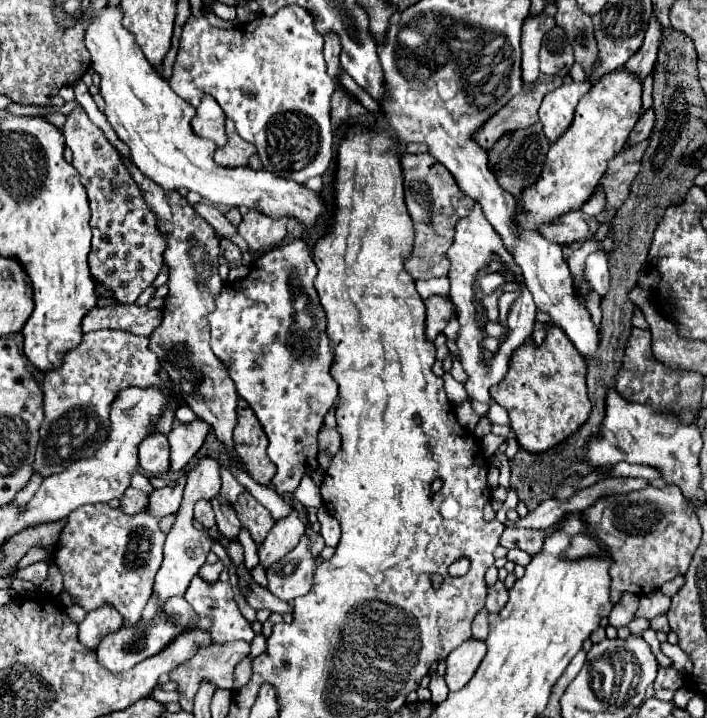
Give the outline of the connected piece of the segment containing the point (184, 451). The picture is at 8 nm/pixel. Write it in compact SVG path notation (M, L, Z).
M195 420L191 424L175 424L167 434L171 448L171 472L179 472L203 446L205 436L209 432L209 424L203 420Z

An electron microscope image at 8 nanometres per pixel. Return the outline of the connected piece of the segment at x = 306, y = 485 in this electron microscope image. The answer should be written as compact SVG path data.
M307 476L301 480L301 484L297 486L297 490L295 490L293 494L285 494L285 496L283 496L283 500L285 500L287 504L291 504L291 498L297 498L305 508L307 508L307 506L319 508L319 506L323 504L321 494L319 494L319 486L317 486L311 478L307 478Z

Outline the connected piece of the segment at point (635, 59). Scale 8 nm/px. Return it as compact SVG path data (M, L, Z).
M651 14L649 28L647 28L647 32L645 32L643 46L639 48L639 52L635 52L635 56L631 56L631 60L627 60L625 70L641 76L641 80L643 80L643 78L653 70L653 64L655 64L655 60L657 60L659 40L661 40L661 24L659 24L657 16Z

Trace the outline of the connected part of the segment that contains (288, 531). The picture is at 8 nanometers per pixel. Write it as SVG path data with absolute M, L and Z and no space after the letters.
M291 512L287 518L275 522L265 542L259 546L259 564L267 570L271 564L279 562L287 552L291 552L299 538L305 534L305 524L299 520L297 512Z

